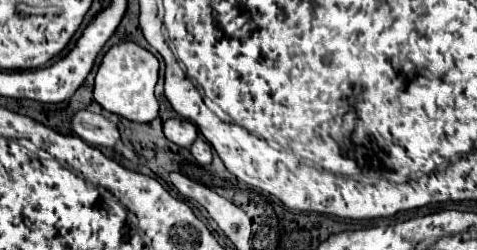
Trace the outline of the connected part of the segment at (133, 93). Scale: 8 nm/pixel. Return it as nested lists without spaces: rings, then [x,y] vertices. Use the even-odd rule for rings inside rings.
[[[120,42],[106,52],[98,68],[96,82],[94,82],[94,100],[108,112],[124,116],[132,122],[148,124],[158,116],[158,110],[160,110],[160,104],[154,96],[158,72],[160,72],[160,64],[154,54],[150,54],[148,50],[142,50],[134,42]]]

